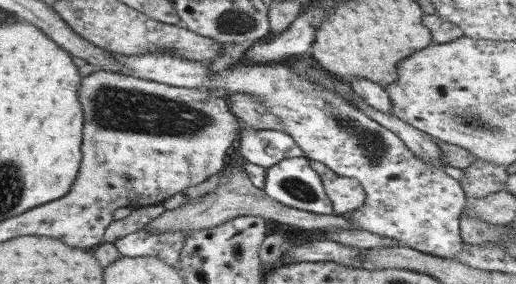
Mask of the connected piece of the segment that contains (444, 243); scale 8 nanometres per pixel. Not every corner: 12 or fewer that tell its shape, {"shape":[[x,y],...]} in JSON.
{"shape":[[121,55],[129,75],[256,96],[309,160],[354,178],[351,225],[457,259],[465,194],[286,63]]}

